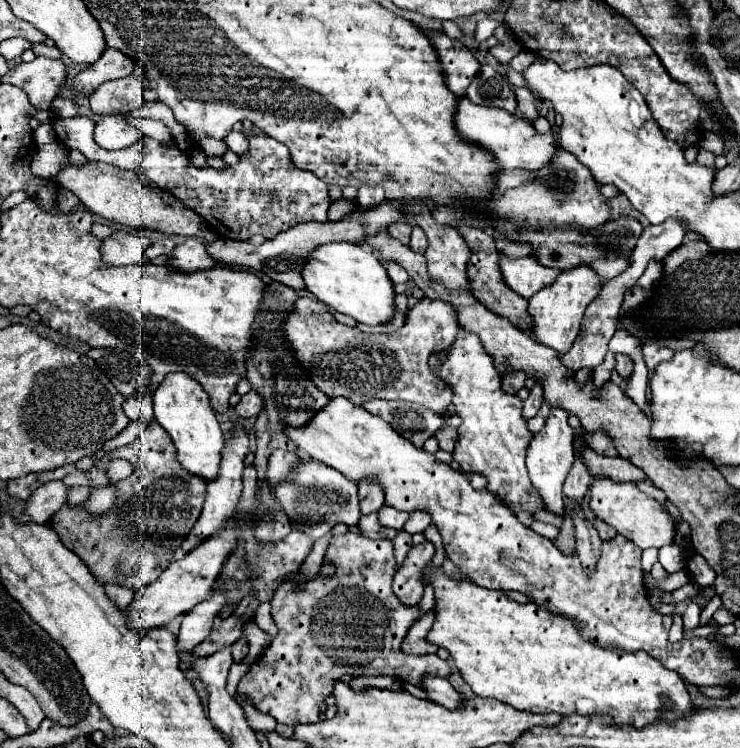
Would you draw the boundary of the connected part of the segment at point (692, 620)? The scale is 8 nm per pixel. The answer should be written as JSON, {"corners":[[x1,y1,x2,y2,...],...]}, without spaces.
{"corners":[[690,603,684,611,684,629,686,631,694,631,700,627,700,607,696,603]]}

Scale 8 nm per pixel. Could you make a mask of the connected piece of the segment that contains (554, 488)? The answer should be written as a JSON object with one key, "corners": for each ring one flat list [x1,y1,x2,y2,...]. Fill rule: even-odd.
{"corners":[[552,407,550,415,544,423,544,427,540,429,540,433,534,435,534,439,528,445,528,457,526,457,526,465,528,465,528,473,530,473,530,481,532,485,538,489,544,507,552,513,564,513,564,493,562,493,562,483,572,467,574,461,574,431,568,423,568,415,566,409,562,407]]}

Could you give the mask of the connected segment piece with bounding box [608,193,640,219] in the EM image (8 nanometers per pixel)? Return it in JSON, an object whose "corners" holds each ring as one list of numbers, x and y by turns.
{"corners":[[618,193,616,197,608,199,608,205,610,205,610,211,612,211,612,217,618,217,618,215,628,215,628,217,640,217,640,213,634,209,634,205,630,205,628,197,624,193]]}

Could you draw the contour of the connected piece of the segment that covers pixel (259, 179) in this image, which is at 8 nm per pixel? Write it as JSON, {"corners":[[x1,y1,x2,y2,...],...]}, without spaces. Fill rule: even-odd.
{"corners":[[56,117,52,127,56,129,58,141,66,143,70,149,78,149,90,161,104,161,116,165,120,169,136,171,150,181,154,181,162,189,170,189,184,205,202,215,220,237,246,241,250,235,260,233,266,239,276,237,280,231,286,231,298,223,310,221,326,221,328,219,328,185,322,183,314,173,298,169,290,161,290,153,286,145,278,143,268,135,248,133,250,147,248,153,240,157,240,163,228,167,226,171,196,169,190,163,190,157,178,149,178,145,160,145,146,135,142,135,132,147,120,151,106,151,94,143,92,121,88,117,72,117,60,119],[254,205,254,209,252,209]]}

